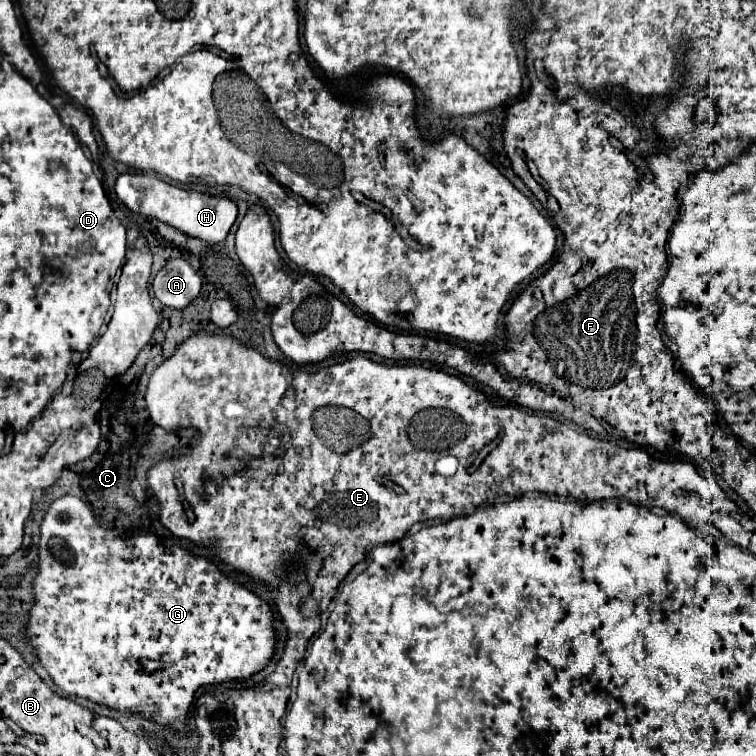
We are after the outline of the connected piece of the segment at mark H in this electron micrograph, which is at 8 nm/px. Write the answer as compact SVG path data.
M123 173L115 183L115 193L121 203L125 203L133 213L155 217L175 229L179 229L183 235L189 235L193 239L205 241L209 245L223 243L231 225L237 219L237 205L229 201L227 197L209 197L197 191L185 191L179 187L173 187L157 177L149 175L131 175Z

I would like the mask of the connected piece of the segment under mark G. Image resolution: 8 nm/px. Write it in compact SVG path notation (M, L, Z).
M71 495L53 501L41 523L39 575L35 579L35 605L29 615L27 635L41 659L41 665L47 669L55 685L65 695L77 695L77 697L91 699L95 703L105 703L123 713L141 713L149 719L155 719L161 725L173 727L179 733L189 731L185 725L185 717L197 687L207 683L221 683L229 679L247 679L255 671L263 669L273 655L273 637L275 637L269 603L261 601L257 595L253 595L249 589L241 587L239 583L223 577L209 559L193 557L193 555L173 555L171 549L161 545L153 533L137 533L129 539L117 537L113 531L103 529L95 521L93 511L81 499L75 499Z

